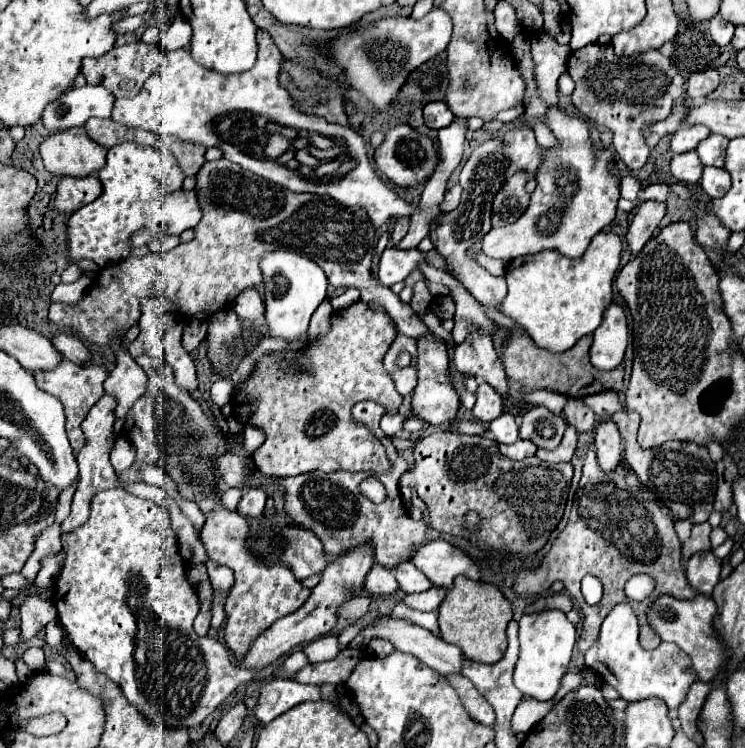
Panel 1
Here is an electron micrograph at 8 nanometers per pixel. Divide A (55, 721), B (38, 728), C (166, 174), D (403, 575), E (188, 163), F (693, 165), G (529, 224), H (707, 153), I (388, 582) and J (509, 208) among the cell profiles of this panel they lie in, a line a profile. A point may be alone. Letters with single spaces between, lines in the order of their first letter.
A B
C
D
E
F
G
H
I
J

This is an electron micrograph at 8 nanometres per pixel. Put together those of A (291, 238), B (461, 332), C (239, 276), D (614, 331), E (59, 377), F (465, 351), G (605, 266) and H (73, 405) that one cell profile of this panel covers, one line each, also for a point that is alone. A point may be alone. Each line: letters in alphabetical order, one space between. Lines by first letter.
A C
B
D
E H
F
G

